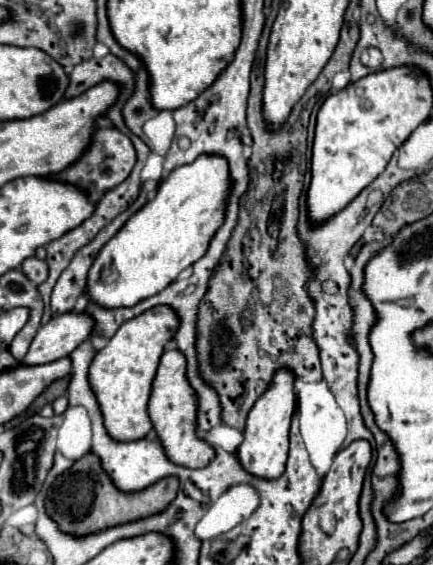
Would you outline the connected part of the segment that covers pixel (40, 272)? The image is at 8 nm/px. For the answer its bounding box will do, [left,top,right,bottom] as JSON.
[22,257,48,285]

